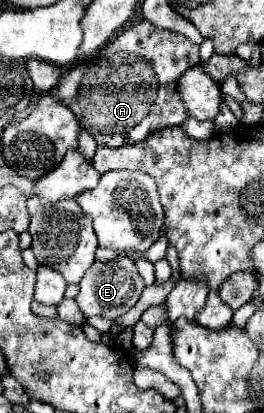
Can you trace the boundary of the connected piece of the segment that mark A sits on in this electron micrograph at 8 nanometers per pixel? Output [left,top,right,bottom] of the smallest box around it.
[52,18,200,148]

